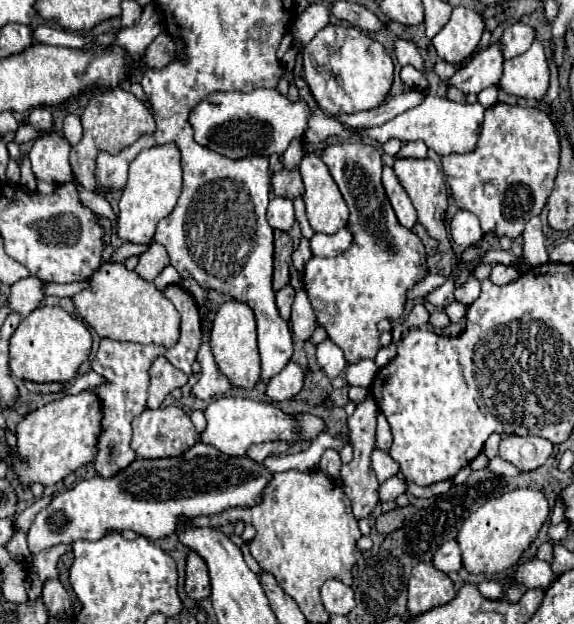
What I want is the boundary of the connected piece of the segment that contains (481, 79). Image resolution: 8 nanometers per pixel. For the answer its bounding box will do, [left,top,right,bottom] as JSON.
[446,43,502,95]

